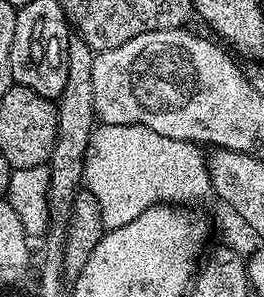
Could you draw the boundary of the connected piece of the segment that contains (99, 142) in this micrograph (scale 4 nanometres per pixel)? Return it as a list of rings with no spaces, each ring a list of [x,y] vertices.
[[[140,125],[95,126],[87,145],[82,178],[85,190],[100,201],[107,229],[128,225],[128,221],[136,221],[140,213],[163,201],[190,205],[186,203],[198,203],[212,191],[206,155],[199,144],[164,137]]]

